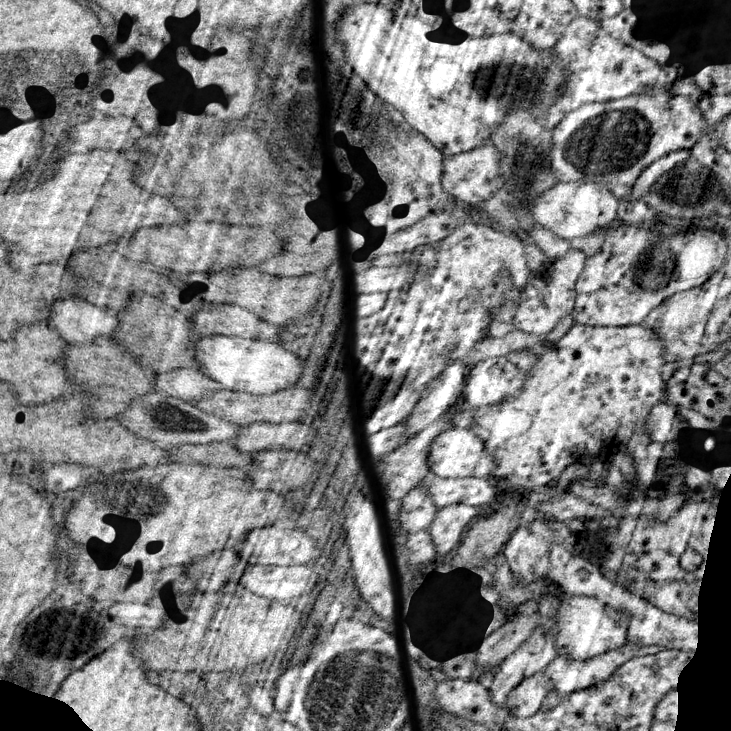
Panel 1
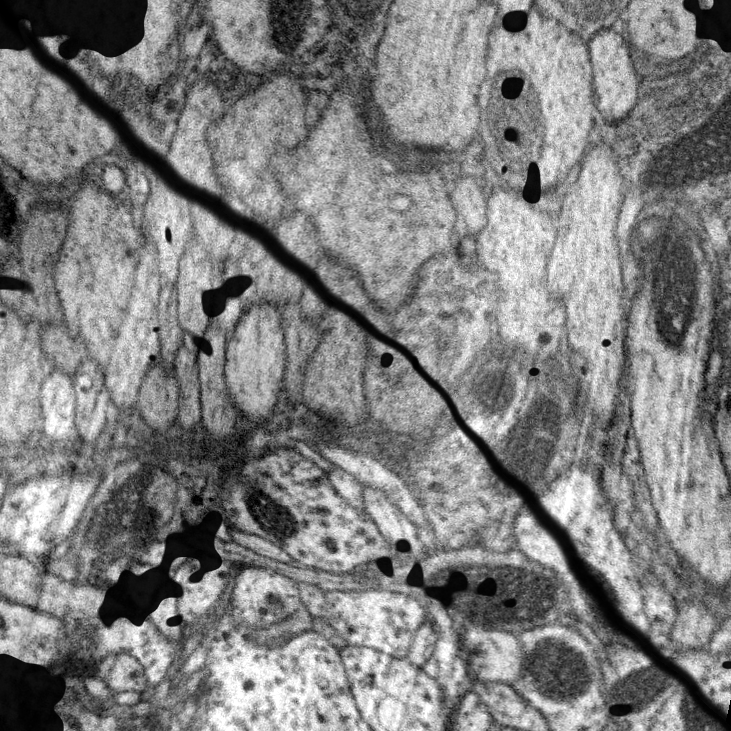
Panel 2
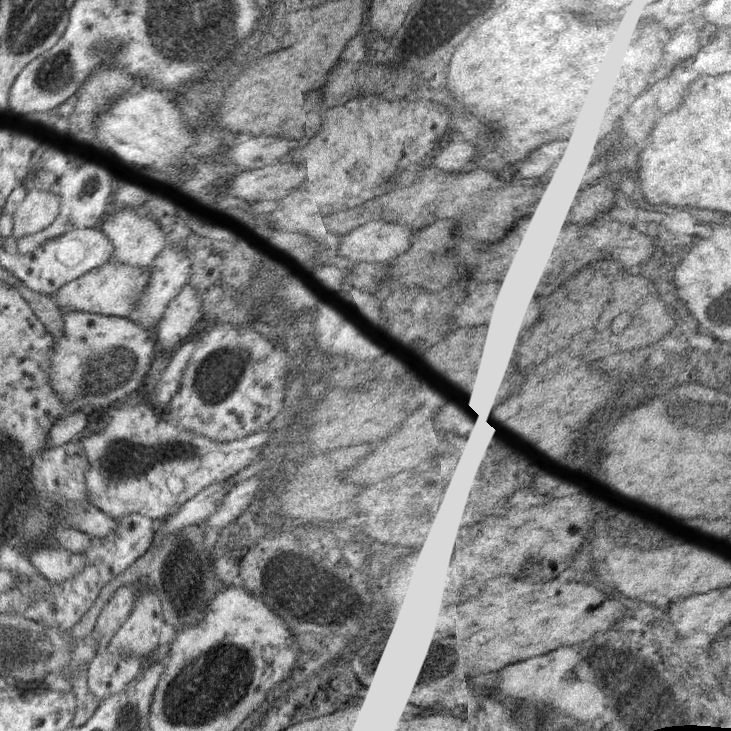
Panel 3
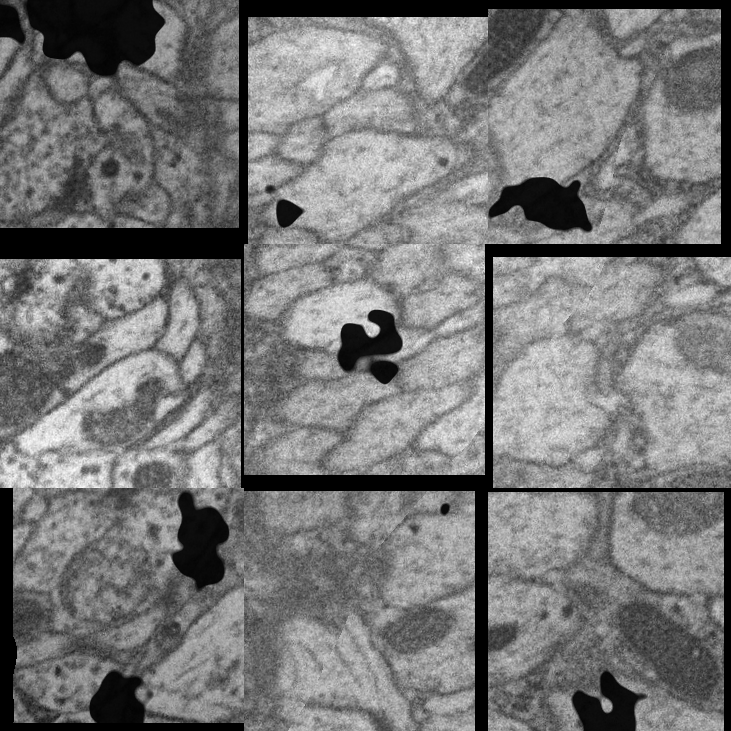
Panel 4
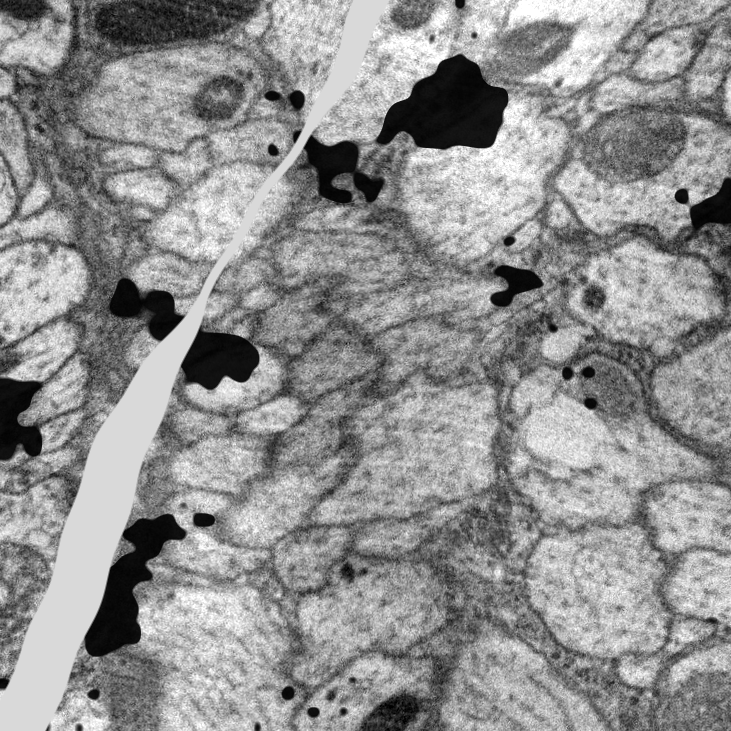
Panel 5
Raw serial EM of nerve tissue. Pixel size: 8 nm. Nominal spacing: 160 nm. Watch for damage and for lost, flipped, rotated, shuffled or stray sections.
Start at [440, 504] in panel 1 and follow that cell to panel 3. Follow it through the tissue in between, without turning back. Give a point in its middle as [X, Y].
[45, 271]

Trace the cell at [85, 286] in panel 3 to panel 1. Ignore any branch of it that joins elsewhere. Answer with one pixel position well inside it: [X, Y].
[454, 453]

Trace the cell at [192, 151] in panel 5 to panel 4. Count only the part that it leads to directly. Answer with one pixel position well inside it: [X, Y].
[305, 143]

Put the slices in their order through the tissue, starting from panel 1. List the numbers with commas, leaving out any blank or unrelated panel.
1, 2, 3, 4, 5

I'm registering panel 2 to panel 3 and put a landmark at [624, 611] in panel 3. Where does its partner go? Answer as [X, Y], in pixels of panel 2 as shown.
[596, 192]

